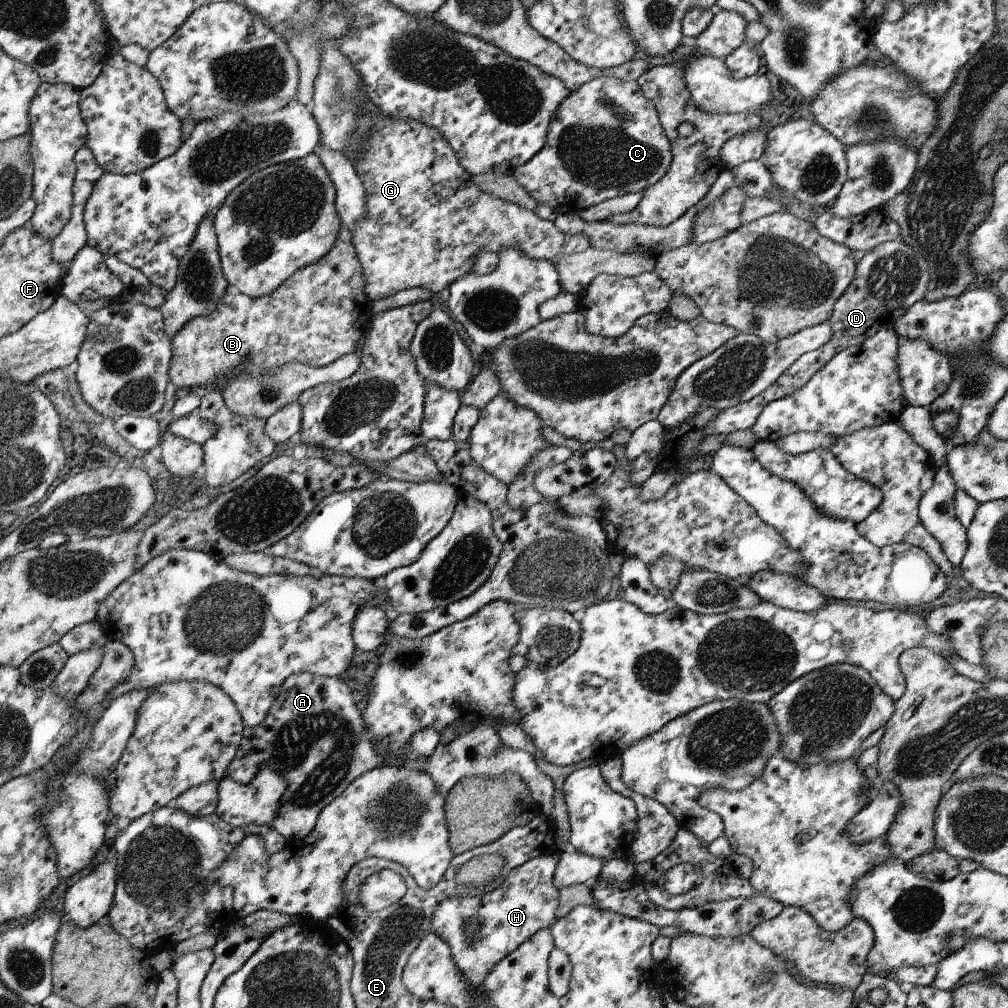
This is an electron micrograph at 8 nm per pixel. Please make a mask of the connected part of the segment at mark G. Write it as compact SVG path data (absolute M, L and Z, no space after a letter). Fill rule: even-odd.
M381 113L371 116L369 122L369 130L367 130L369 138L361 140L360 144L362 149L358 152L359 158L354 165L354 171L362 179L362 185L365 187L367 198L366 217L352 230L351 242L354 243L358 261L362 265L362 274L365 276L363 290L365 291L365 296L370 301L378 301L379 299L390 297L392 294L398 293L403 289L416 287L427 289L430 293L433 293L434 290L439 292L439 290L443 290L444 287L449 286L454 280L457 280L462 274L470 272L476 255L484 248L494 253L498 253L502 248L517 248L532 259L546 260L549 262L555 260L555 257L565 244L566 236L554 223L535 215L531 208L523 207L517 202L510 203L504 201L493 196L491 193L485 192L485 190L481 192L472 181L471 175L458 162L458 157L450 147L450 143L442 137L442 134L438 130L430 126L425 126L423 123L418 123L417 121L405 121L403 119L387 117Z

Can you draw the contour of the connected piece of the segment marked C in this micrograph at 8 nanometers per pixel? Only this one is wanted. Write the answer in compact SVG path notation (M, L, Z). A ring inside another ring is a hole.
M604 71L601 76L591 78L590 81L587 81L579 88L570 91L569 96L559 104L553 118L551 118L551 122L549 122L546 144L543 145L543 148L539 150L537 154L533 155L531 160L513 169L511 175L524 192L536 203L546 204L555 215L572 214L575 216L580 210L583 210L583 208L592 207L601 201L613 199L622 194L641 193L648 186L654 185L667 172L672 156L673 153L670 150L669 138L662 129L658 114L655 114L655 106L647 100L647 97L642 93L642 89L636 80L624 81L623 79L615 77L613 73Z

